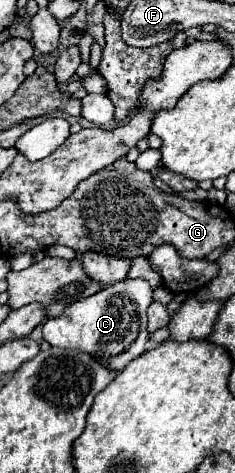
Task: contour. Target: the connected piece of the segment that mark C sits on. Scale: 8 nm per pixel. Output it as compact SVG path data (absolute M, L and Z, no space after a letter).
M125 278L119 284L111 284L101 292L83 298L61 316L47 318L43 324L43 338L57 348L77 348L89 352L97 362L109 366L113 372L123 370L133 358L145 352L147 332L147 306L153 302L153 288L147 280Z

